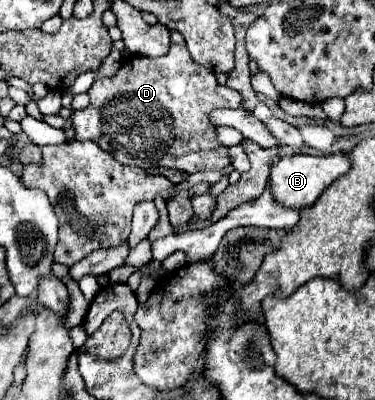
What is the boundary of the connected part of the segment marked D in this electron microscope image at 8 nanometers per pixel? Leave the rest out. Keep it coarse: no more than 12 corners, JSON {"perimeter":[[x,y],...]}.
{"perimeter":[[171,32],[71,116],[121,164],[223,170],[207,114],[239,108]]}

